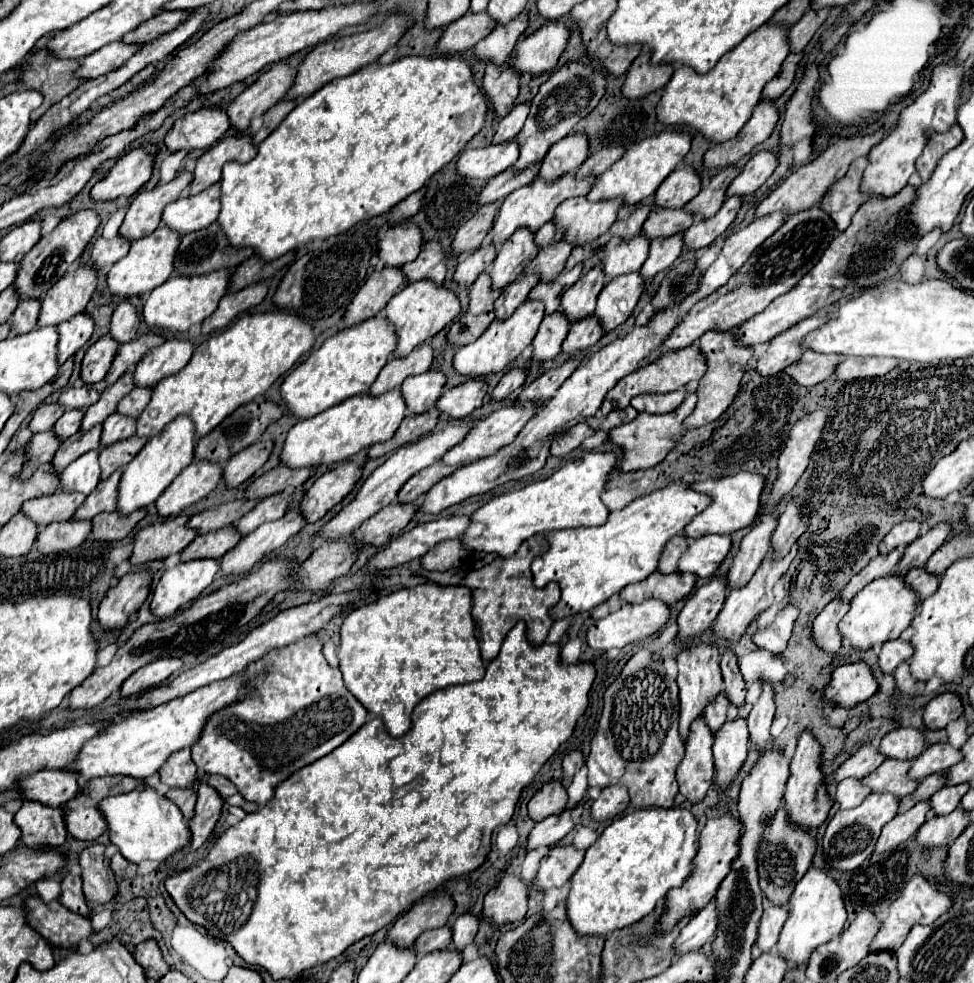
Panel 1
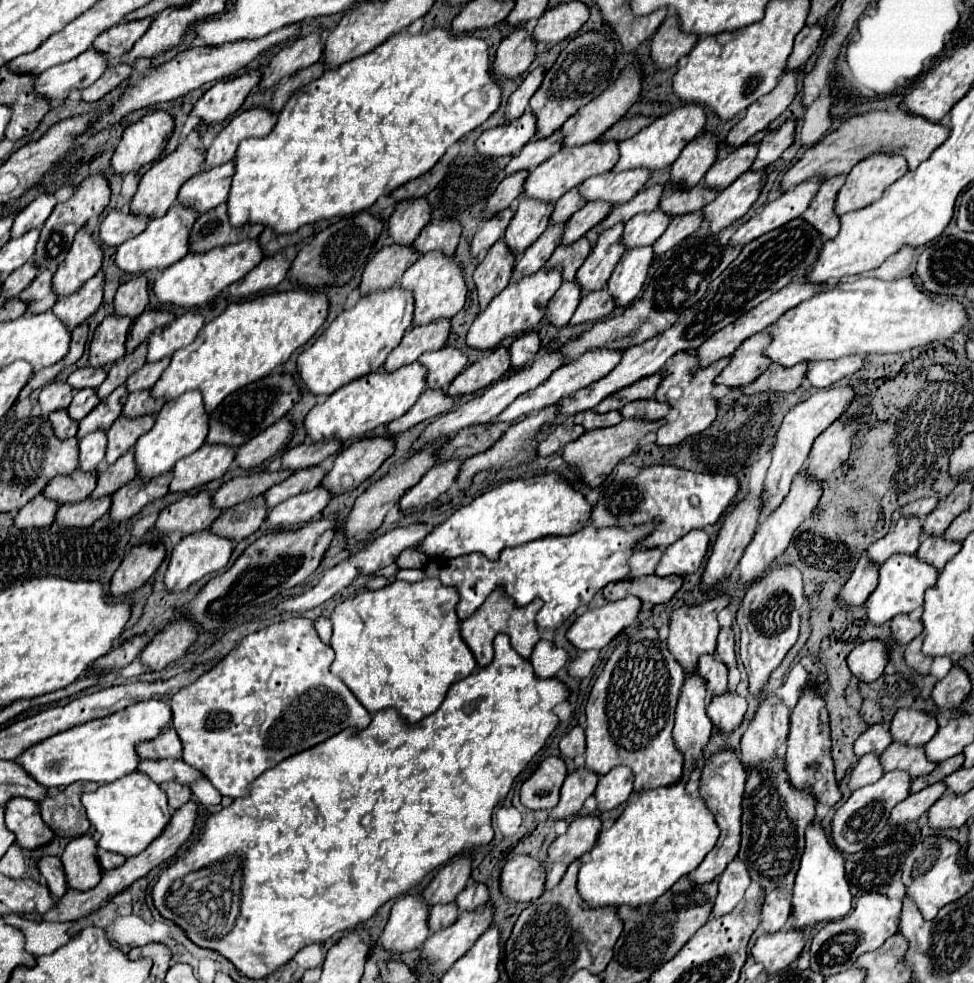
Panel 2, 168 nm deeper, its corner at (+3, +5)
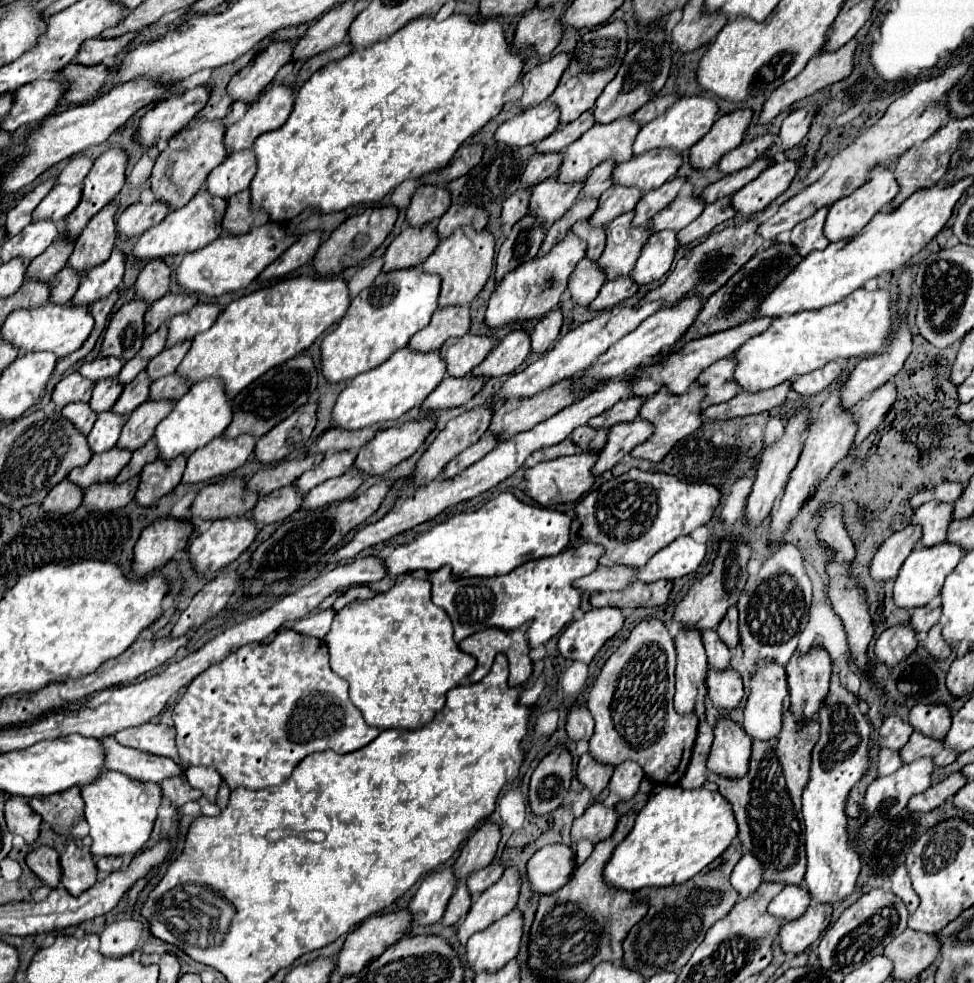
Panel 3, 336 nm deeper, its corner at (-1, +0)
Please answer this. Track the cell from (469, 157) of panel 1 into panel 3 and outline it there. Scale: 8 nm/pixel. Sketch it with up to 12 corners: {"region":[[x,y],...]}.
{"region":[[550,101],[538,103],[494,133],[496,143],[526,147],[558,127]]}

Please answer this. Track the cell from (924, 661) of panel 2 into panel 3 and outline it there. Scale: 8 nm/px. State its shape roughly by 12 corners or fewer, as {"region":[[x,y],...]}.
{"region":[[934,625],[926,639],[924,649],[934,659],[950,655],[948,643],[940,639],[940,625]]}

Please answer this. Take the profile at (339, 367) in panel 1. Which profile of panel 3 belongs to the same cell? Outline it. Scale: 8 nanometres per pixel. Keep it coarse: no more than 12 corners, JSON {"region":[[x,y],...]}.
{"region":[[380,273],[322,341],[322,375],[350,381],[430,323],[440,279]]}

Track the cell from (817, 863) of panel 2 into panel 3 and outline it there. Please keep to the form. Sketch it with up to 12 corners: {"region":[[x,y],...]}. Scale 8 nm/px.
{"region":[[854,693],[828,695],[802,795],[812,903],[860,873],[844,803],[870,767]]}

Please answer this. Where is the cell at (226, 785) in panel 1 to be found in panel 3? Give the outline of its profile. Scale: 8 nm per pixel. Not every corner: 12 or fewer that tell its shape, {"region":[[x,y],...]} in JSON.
{"region":[[106,743],[106,767],[138,781],[184,775],[168,757]]}

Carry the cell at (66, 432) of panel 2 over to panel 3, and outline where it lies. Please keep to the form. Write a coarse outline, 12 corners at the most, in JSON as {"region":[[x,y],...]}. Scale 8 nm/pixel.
{"region":[[70,403],[62,415],[88,435],[96,423],[96,413],[86,403]]}

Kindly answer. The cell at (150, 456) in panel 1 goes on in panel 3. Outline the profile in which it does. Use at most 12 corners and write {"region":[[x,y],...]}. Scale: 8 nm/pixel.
{"region":[[216,379],[196,383],[158,423],[158,459],[220,437],[232,419]]}

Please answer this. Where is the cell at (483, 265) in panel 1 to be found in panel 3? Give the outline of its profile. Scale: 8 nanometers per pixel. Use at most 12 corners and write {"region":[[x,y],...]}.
{"region":[[518,189],[504,201],[502,227],[512,227],[528,213],[530,189]]}

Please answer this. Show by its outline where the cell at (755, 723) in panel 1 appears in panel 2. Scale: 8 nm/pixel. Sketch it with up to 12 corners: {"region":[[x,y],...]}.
{"region":[[770,568],[736,612],[750,692],[796,644],[802,576]]}

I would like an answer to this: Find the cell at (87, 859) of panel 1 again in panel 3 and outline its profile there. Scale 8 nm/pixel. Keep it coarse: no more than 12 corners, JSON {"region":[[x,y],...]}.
{"region":[[68,839],[62,885],[82,895],[98,881],[92,839]]}

